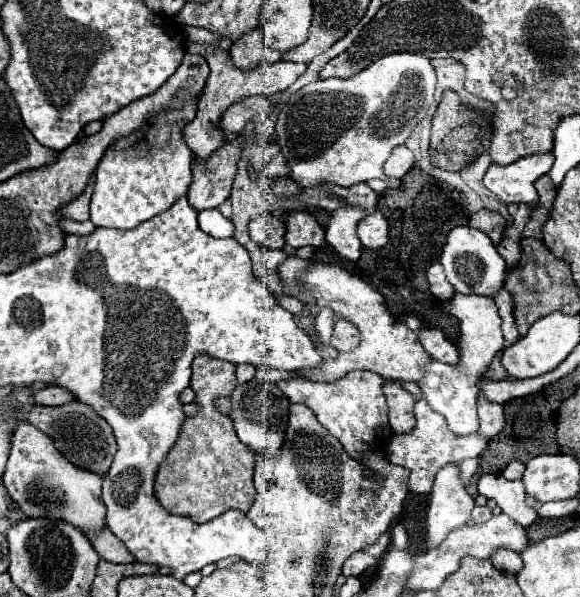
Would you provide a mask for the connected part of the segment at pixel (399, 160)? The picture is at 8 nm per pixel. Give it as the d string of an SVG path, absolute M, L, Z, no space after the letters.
M398 145L392 155L388 157L388 161L384 163L384 173L386 175L392 175L392 177L402 177L412 165L414 165L414 155L412 151L406 147L406 145Z

